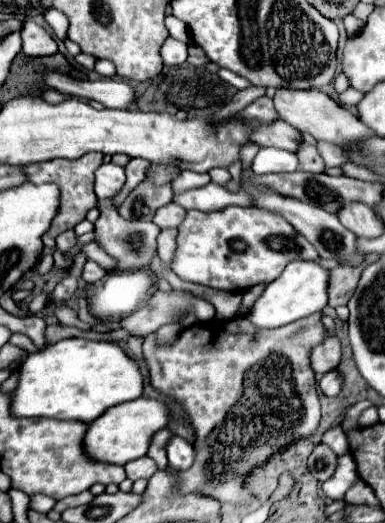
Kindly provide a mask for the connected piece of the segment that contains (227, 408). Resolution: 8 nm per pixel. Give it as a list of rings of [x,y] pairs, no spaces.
[[[320,313],[298,319],[286,327],[260,331],[246,317],[236,317],[230,321],[208,321],[208,325],[198,323],[184,329],[174,345],[158,347],[154,337],[144,339],[144,357],[150,367],[150,383],[156,391],[182,403],[194,431],[194,451],[196,459],[190,469],[176,471],[168,467],[170,475],[176,475],[174,489],[178,493],[200,493],[208,495],[220,503],[250,505],[254,495],[246,489],[248,475],[264,465],[272,455],[284,451],[288,445],[310,437],[318,429],[320,421],[320,401],[316,391],[314,371],[310,369],[308,353],[324,337],[324,325],[320,323]]]

